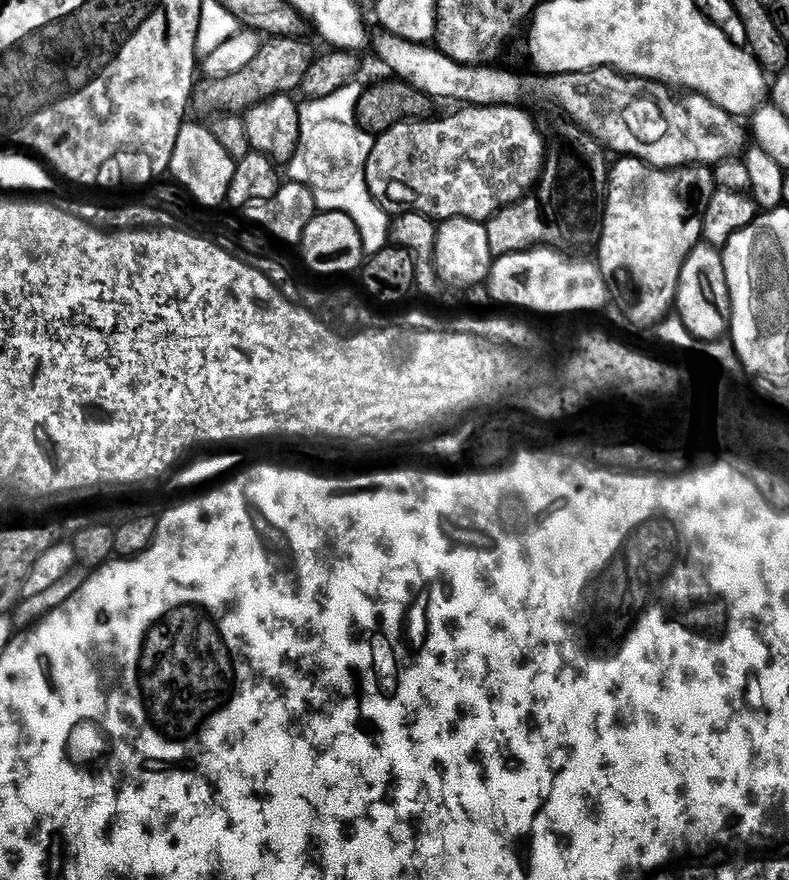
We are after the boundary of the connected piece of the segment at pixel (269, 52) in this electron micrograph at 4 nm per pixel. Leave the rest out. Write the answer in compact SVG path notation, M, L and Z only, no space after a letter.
M277 36L261 43L258 54L248 66L220 79L213 79L205 90L204 96L213 104L214 109L227 113L244 114L249 108L255 108L261 102L267 102L274 96L288 96L295 88L305 87L310 66L318 55L312 49L308 38L299 36Z

